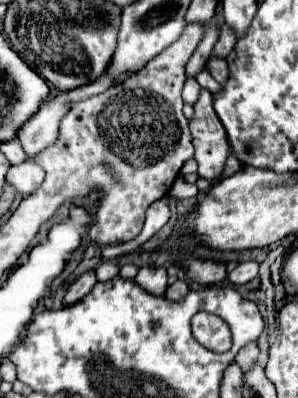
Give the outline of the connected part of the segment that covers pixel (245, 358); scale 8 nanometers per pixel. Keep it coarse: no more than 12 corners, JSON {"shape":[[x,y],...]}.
{"shape":[[255,343],[237,353],[235,361],[245,369],[253,365],[259,355]]}

